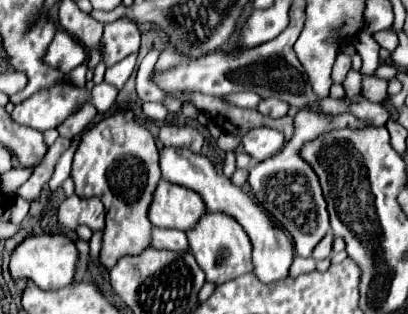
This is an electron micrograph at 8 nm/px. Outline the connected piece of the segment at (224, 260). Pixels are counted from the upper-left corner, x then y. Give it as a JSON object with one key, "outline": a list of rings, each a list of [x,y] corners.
{"outline":[[[207,211],[193,229],[185,231],[187,235],[187,241],[189,241],[189,249],[191,253],[195,255],[199,267],[205,271],[207,275],[207,281],[215,283],[215,285],[221,285],[241,273],[249,273],[253,271],[253,265],[251,265],[251,241],[247,237],[247,233],[243,231],[243,227],[233,219],[229,217],[227,213],[211,213]]]}

